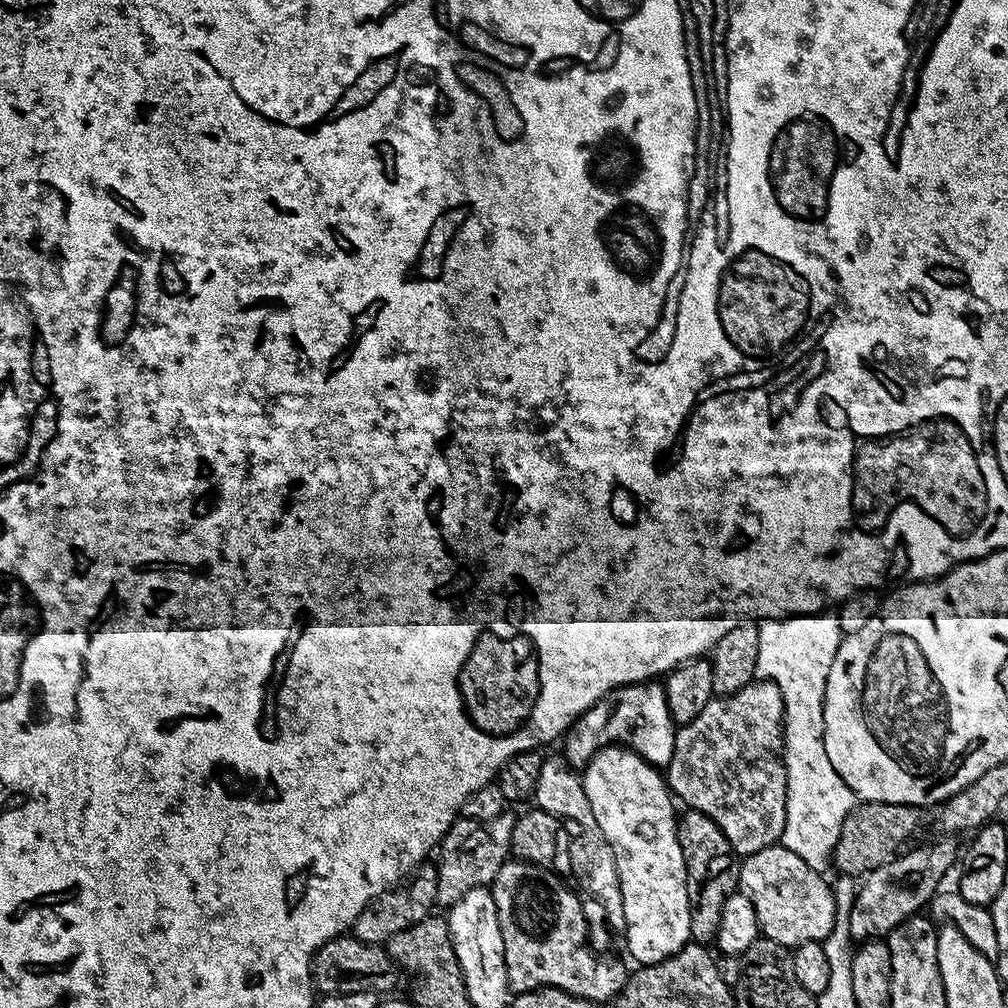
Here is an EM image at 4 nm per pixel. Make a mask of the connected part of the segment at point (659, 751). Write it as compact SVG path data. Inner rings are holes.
M663 683L623 684L621 688L607 692L578 717L563 737L562 755L570 767L583 770L588 767L595 752L609 746L623 746L638 753L653 768L664 770L670 758L674 758L677 731L678 726L670 718L670 706L666 706Z

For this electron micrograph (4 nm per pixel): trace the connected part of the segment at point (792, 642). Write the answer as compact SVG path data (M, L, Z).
M836 614L814 616L786 616L783 620L766 620L759 625L758 666L756 675L778 686L784 703L784 765L788 771L788 793L786 794L786 826L779 843L786 850L798 854L806 866L815 872L827 873L832 864L832 855L840 837L842 824L858 803L856 793L842 782L838 770L830 766L824 745L824 695L826 678L830 678L830 666L834 666L834 654L842 639L840 617Z

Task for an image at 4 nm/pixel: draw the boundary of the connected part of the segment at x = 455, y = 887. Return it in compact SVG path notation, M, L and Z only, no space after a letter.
M504 811L498 818L490 822L474 822L458 818L444 835L438 845L438 878L437 905L451 906L456 904L470 890L475 888L488 888L492 879L498 874L504 861L509 859L512 851L512 831L516 816L511 811Z

